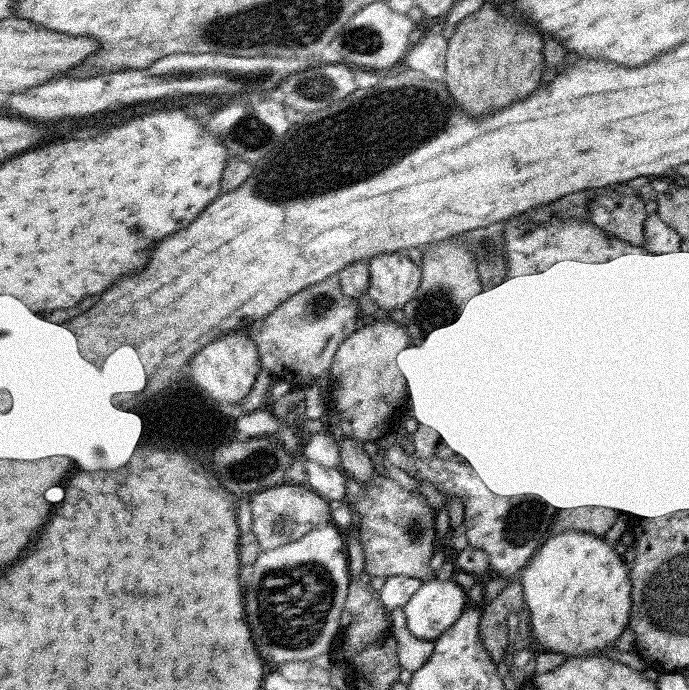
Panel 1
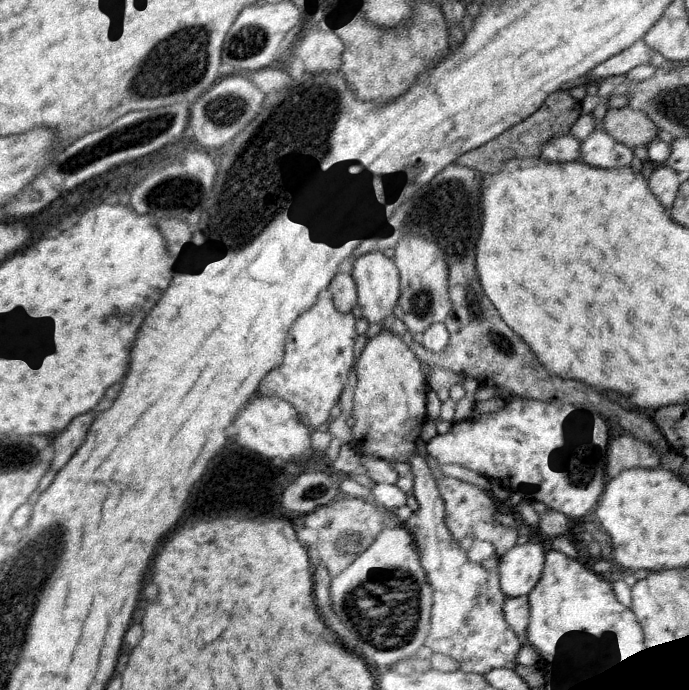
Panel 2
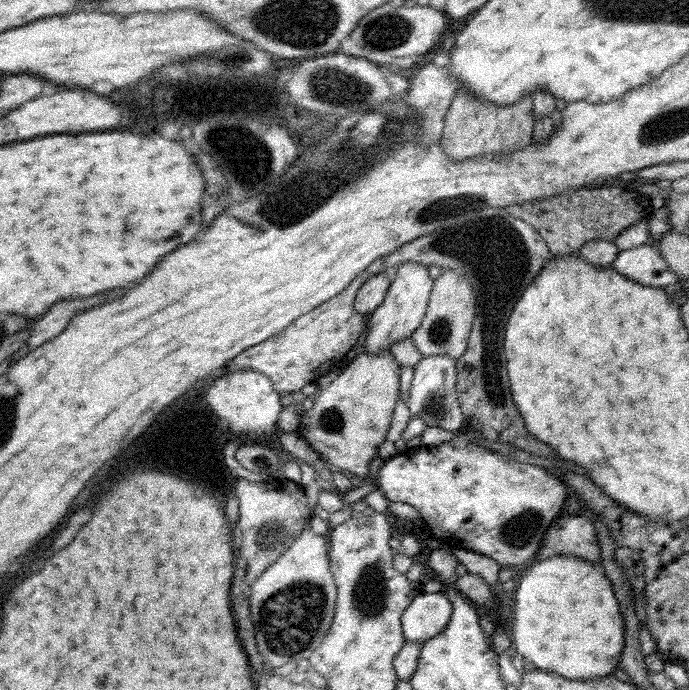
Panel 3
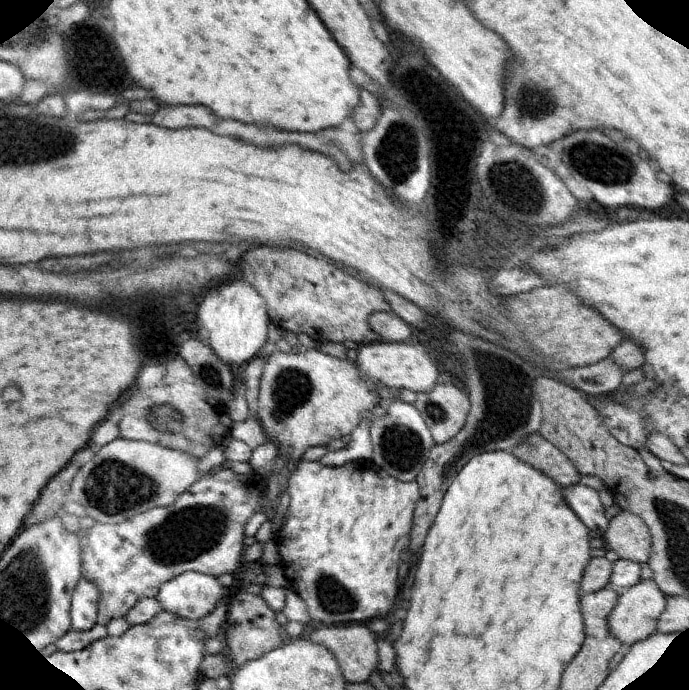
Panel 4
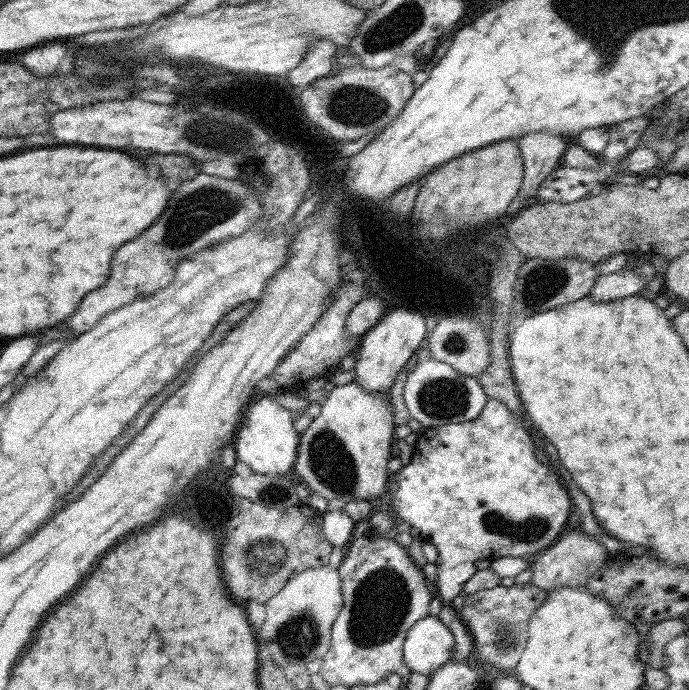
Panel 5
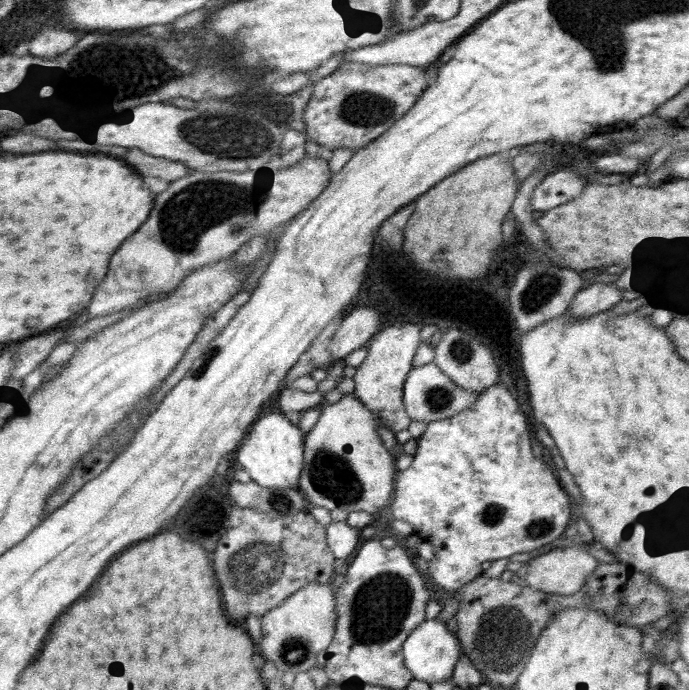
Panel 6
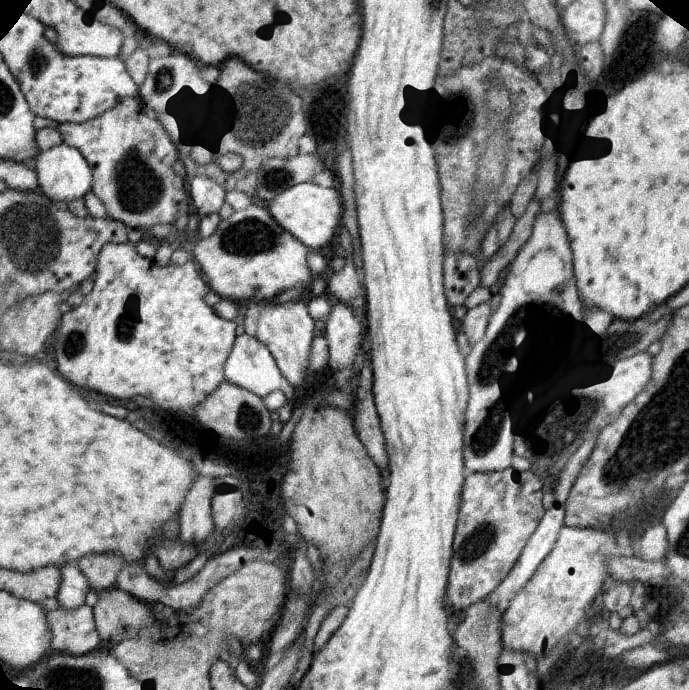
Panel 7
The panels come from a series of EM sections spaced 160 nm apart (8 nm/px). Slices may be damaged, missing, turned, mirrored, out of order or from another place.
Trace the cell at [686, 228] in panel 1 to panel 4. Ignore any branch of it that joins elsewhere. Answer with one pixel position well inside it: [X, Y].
[627, 537]

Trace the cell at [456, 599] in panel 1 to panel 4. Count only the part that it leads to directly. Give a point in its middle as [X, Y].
[192, 595]

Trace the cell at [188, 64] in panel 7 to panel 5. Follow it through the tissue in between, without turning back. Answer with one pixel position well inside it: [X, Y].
[299, 620]

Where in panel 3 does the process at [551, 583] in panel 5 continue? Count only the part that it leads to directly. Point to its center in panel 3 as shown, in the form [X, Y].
[575, 536]

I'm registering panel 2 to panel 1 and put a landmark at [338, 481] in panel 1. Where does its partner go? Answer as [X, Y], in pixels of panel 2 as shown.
[391, 482]

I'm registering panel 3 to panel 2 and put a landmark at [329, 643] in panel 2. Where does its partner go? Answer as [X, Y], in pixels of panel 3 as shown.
[229, 633]

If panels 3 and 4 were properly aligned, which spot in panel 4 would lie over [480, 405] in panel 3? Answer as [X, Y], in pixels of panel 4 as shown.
[425, 478]

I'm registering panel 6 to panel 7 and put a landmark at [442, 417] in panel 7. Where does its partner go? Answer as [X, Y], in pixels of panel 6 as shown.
[322, 226]

